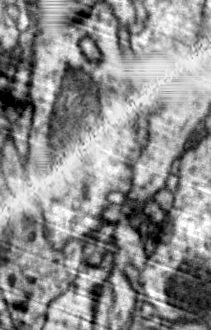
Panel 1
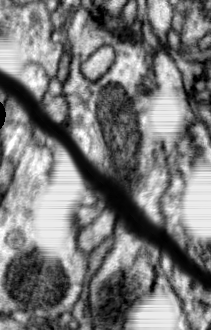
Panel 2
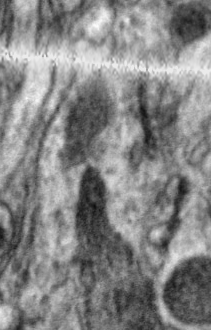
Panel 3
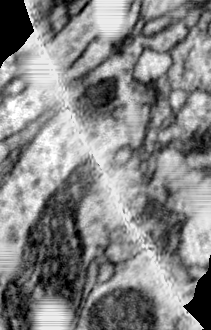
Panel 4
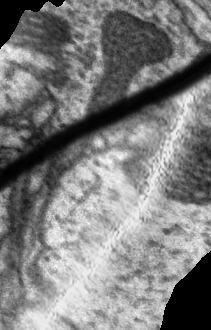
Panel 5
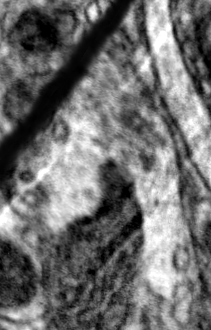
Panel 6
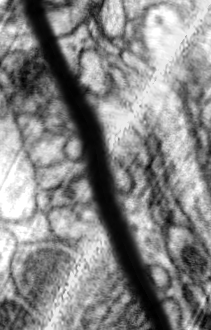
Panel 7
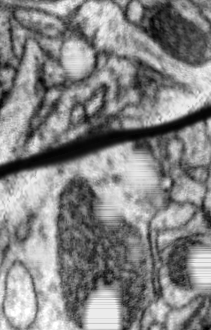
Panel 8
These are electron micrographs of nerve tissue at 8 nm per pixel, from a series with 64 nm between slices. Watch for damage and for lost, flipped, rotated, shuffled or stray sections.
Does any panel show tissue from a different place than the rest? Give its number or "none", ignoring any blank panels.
5

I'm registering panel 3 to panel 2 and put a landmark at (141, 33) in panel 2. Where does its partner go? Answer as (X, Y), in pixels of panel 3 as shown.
(45, 19)

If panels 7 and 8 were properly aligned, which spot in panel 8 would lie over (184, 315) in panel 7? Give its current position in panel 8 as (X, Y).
(6, 282)

